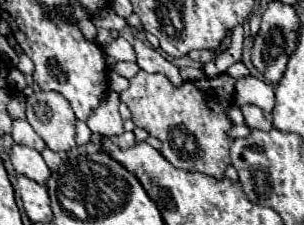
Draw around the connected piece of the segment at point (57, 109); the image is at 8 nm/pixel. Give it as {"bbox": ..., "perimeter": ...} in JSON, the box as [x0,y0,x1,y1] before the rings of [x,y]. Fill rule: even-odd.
{"bbox":[26,91,76,153],"perimeter":[[[36,91],[32,97],[26,97],[26,121],[32,125],[32,129],[44,139],[48,149],[60,153],[74,149],[74,133],[76,133],[76,115],[70,107],[70,103],[54,91]]]}

